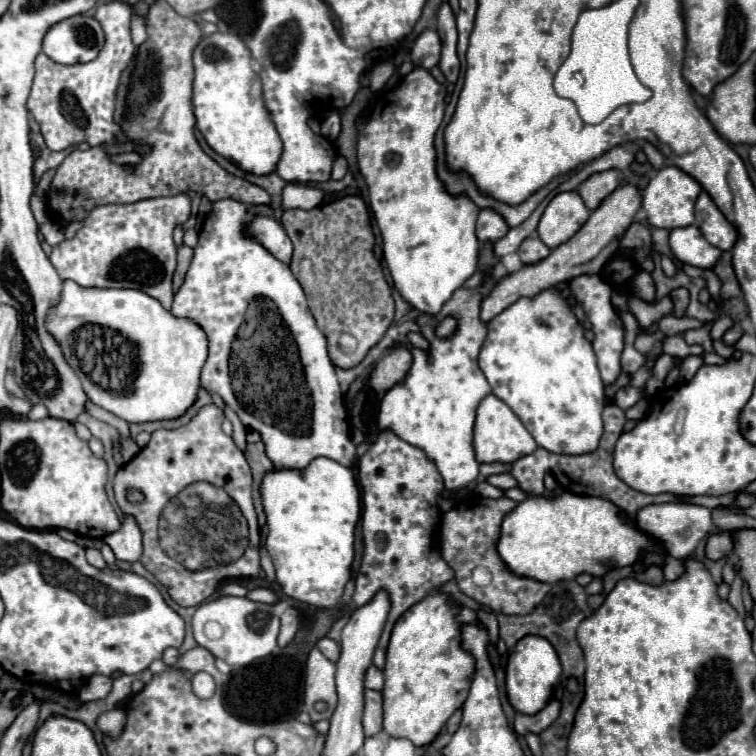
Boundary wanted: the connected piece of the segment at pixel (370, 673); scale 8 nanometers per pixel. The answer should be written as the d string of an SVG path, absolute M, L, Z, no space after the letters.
M369 666L369 668L367 668L365 688L371 688L371 690L381 690L381 688L383 688L383 672L377 670L375 666Z

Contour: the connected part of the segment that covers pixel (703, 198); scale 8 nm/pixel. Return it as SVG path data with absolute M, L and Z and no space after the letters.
M701 192L695 204L695 226L703 230L703 236L721 250L731 250L737 242L735 226L721 214L707 192Z

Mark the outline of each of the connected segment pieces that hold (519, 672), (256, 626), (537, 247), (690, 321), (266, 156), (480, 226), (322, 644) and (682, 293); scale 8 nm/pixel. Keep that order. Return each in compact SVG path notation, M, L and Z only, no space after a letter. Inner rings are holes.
M527 636L517 642L507 660L507 696L517 712L537 714L553 696L560 683L561 664L553 646L539 636Z
M221 596L201 604L193 616L193 636L197 644L207 648L215 658L225 660L231 666L247 666L257 658L269 656L277 648L277 634L279 616L273 612L273 606L251 602L247 598ZM209 624L215 624L219 628L217 634L207 632Z
M535 234L529 236L529 238L525 238L523 244L519 246L519 258L521 258L523 264L535 264L535 262L547 258L549 252L551 252L551 248L545 246L541 242L541 238L535 236Z
M672 314L664 316L658 323L659 330L666 336L684 333L687 330L700 328L702 326L703 324L696 319L687 316L676 318Z
M215 32L205 36L195 52L193 106L197 128L207 144L223 158L251 174L271 174L283 152L283 142L265 108L261 78L251 68L251 52L235 34Z
M481 210L479 212L479 220L477 220L477 238L481 244L493 244L499 238L503 238L507 234L509 226L503 222L503 218L499 214L495 214L493 210Z
M321 638L319 642L317 642L317 648L321 650L321 654L327 658L327 660L331 660L331 662L337 662L339 660L339 646L331 640L331 638Z
M679 288L679 290L675 290L675 292L671 292L671 298L673 298L673 302L675 302L675 316L683 316L685 314L685 308L687 308L687 304L689 304L689 292L685 290L685 288Z

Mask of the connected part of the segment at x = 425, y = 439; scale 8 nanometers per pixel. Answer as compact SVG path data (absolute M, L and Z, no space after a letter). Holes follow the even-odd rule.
M485 282L475 292L459 288L437 316L419 316L417 324L421 326L421 334L431 342L431 350L413 350L413 366L407 378L385 394L379 410L379 428L393 430L401 440L425 450L437 464L445 488L451 492L465 488L479 474L473 452L473 422L477 404L491 394L491 386L477 364L479 350L487 336L487 326L479 320L479 304L491 286L493 282ZM445 316L455 316L459 328L451 338L441 340L435 338L433 332Z

